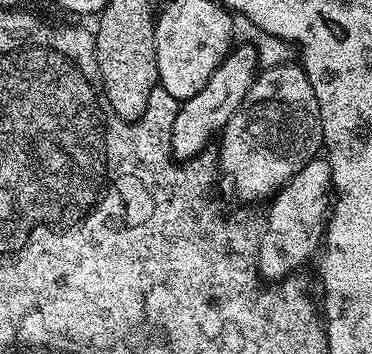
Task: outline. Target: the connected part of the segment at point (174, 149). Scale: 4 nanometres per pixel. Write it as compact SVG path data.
M236 43L227 56L213 70L213 78L205 82L205 86L193 98L182 101L177 110L177 118L173 118L173 138L171 139L171 154L176 161L192 160L208 151L211 139L222 133L223 127L247 103L247 92L253 86L257 73L260 71L259 56L250 43Z

